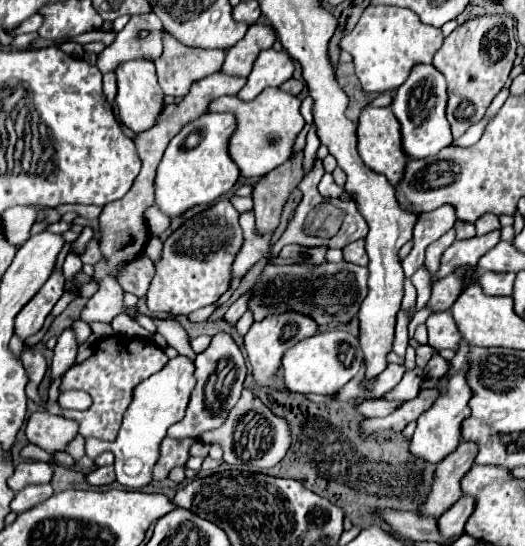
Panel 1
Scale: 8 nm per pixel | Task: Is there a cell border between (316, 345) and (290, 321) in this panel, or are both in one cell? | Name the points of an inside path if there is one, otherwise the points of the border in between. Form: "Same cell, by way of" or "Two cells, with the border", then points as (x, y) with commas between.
Two cells, with the border (282, 368), (282, 359), (287, 350), (295, 347), (295, 344), (298, 344), (301, 340), (318, 334), (320, 329)

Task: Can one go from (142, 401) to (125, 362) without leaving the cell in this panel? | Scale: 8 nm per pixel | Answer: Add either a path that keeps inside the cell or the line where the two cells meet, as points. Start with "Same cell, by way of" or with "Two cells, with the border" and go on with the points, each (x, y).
Two cells, with the border (86, 439), (93, 437), (102, 441), (114, 442), (121, 429), (125, 412), (131, 405), (135, 388), (147, 378), (160, 372), (169, 363), (170, 359)

